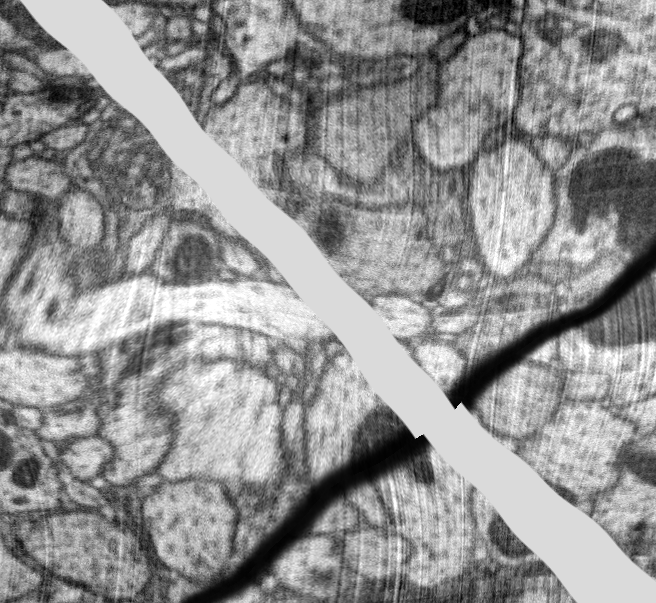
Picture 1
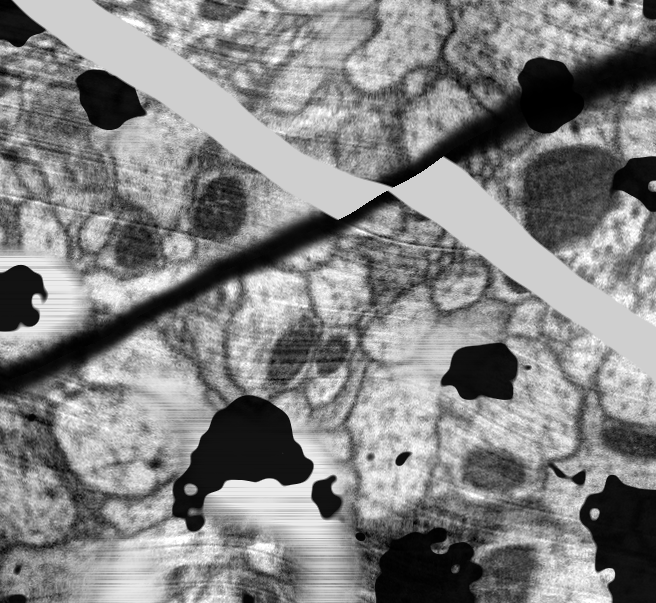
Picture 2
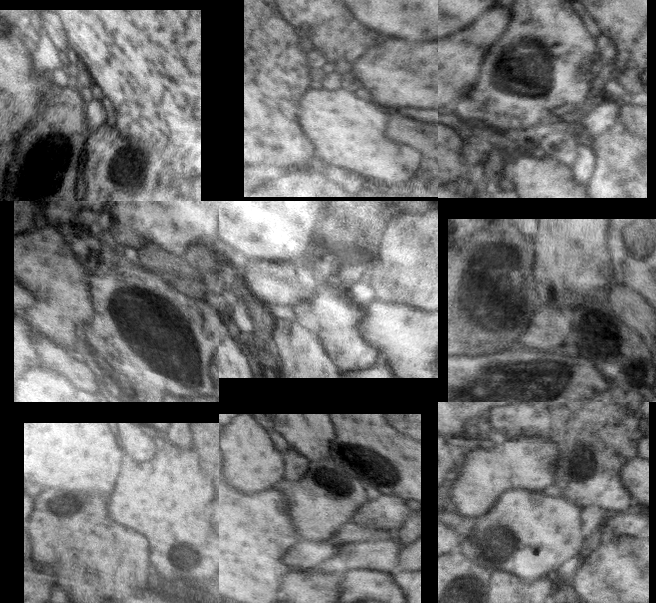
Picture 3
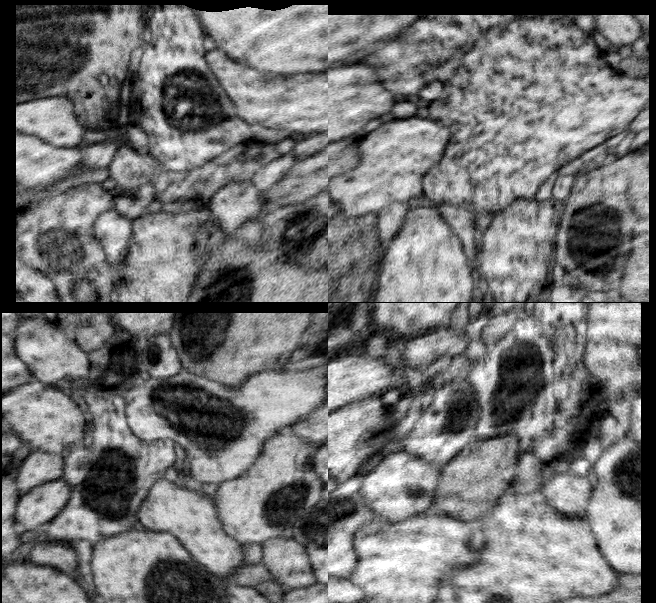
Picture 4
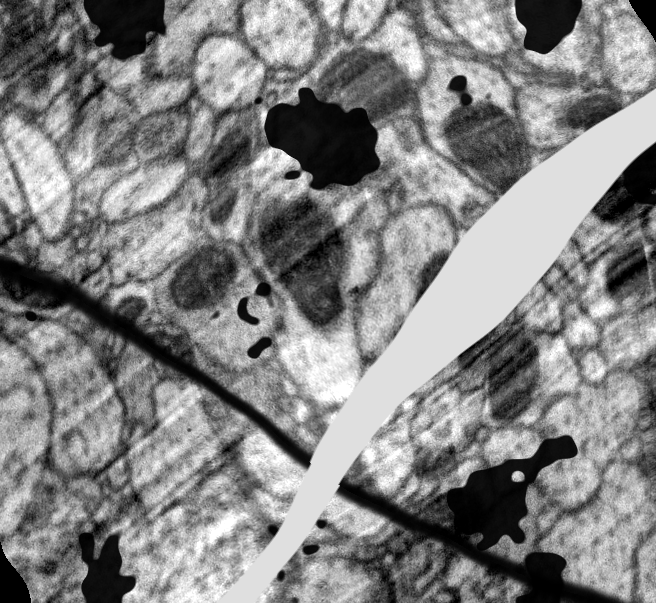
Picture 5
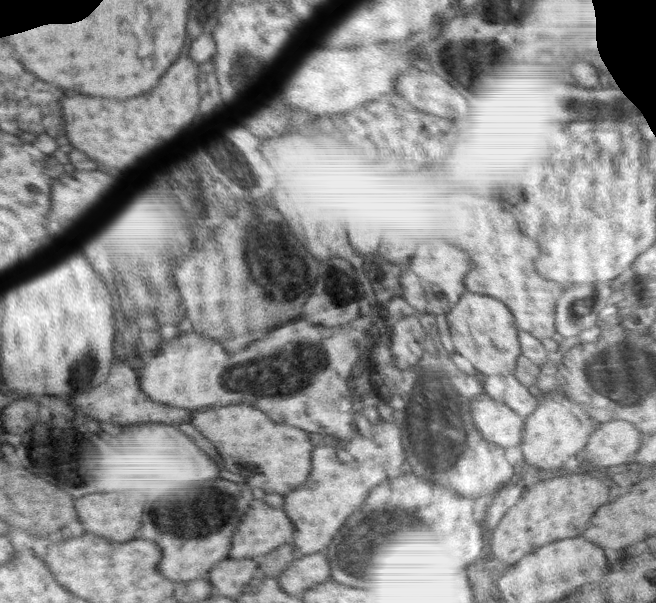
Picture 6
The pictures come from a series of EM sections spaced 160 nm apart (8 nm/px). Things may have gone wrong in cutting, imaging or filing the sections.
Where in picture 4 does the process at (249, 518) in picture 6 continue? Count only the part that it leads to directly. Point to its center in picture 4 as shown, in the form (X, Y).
(285, 559)

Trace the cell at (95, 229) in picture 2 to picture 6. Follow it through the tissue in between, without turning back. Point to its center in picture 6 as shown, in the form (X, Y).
(398, 245)

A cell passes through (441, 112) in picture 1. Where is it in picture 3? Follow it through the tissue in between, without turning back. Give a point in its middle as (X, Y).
(349, 127)

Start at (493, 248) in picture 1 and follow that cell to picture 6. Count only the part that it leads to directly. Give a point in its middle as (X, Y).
(61, 327)

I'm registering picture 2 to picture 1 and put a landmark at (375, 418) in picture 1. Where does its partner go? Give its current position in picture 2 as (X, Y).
(283, 327)

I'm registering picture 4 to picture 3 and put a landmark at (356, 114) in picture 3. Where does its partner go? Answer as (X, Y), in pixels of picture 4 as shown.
(372, 137)

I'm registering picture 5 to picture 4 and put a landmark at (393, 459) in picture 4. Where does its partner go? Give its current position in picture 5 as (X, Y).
(472, 452)

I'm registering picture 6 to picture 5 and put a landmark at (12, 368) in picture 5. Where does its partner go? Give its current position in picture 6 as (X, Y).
(161, 54)

